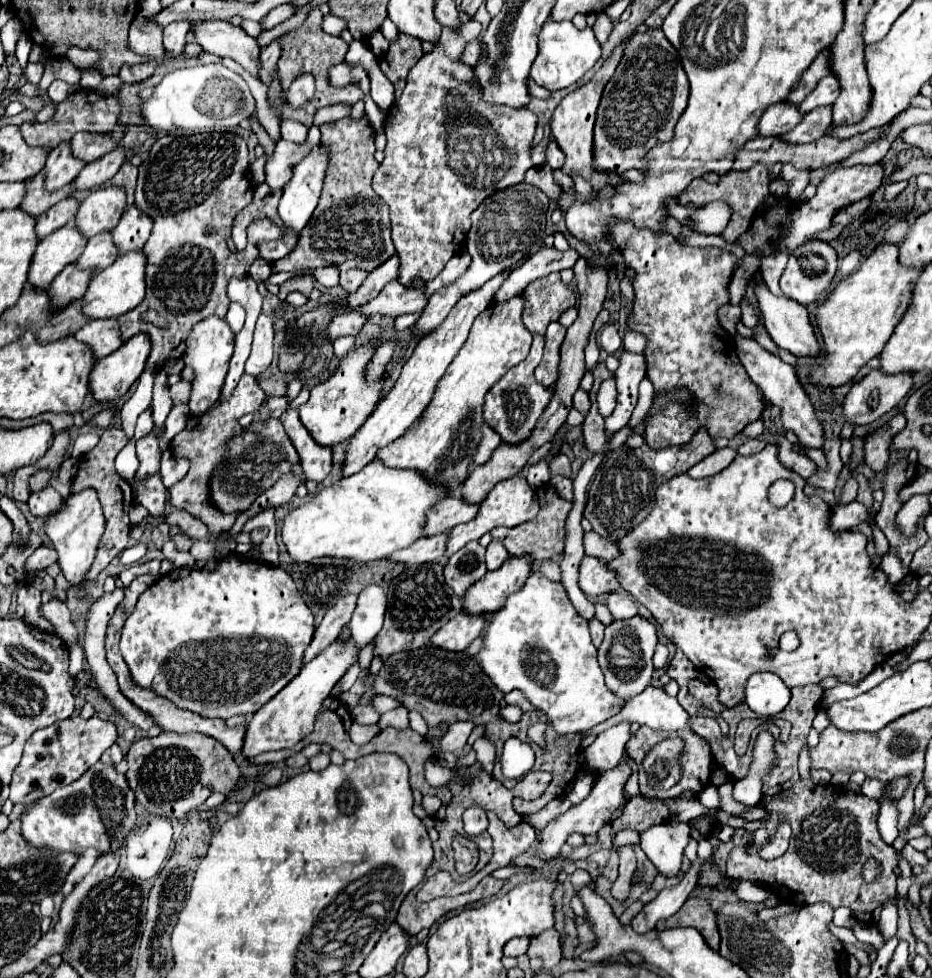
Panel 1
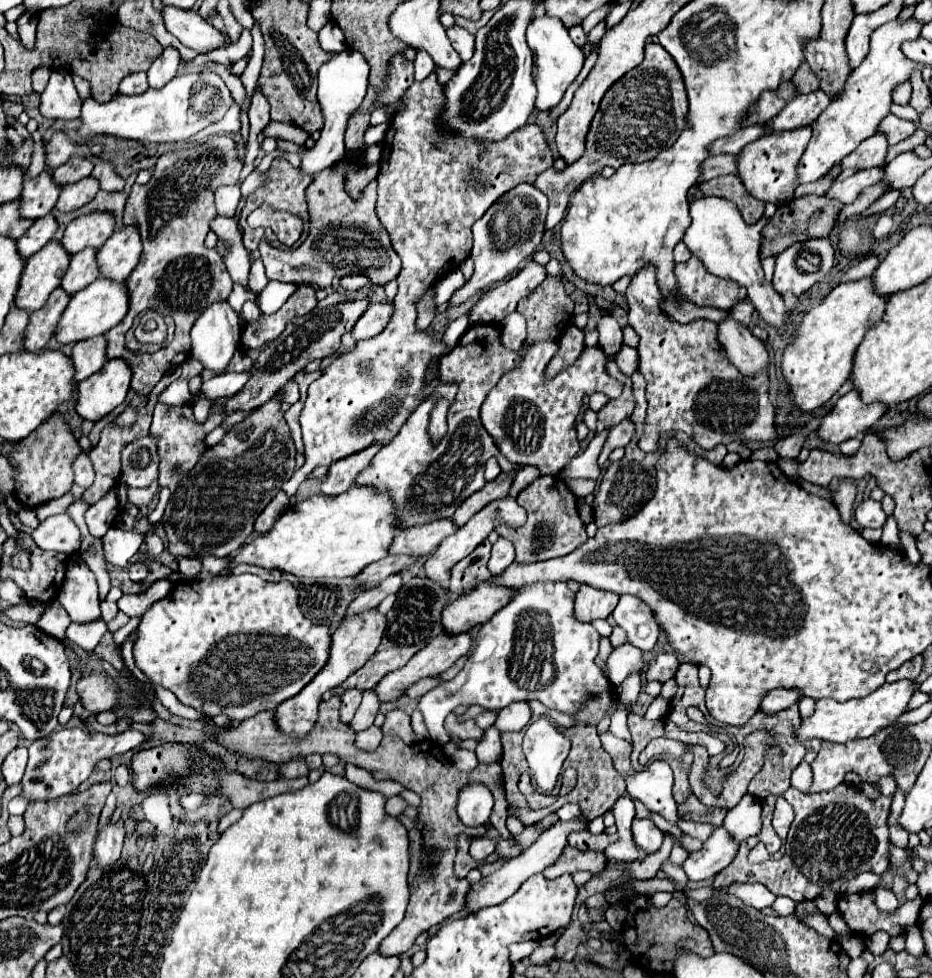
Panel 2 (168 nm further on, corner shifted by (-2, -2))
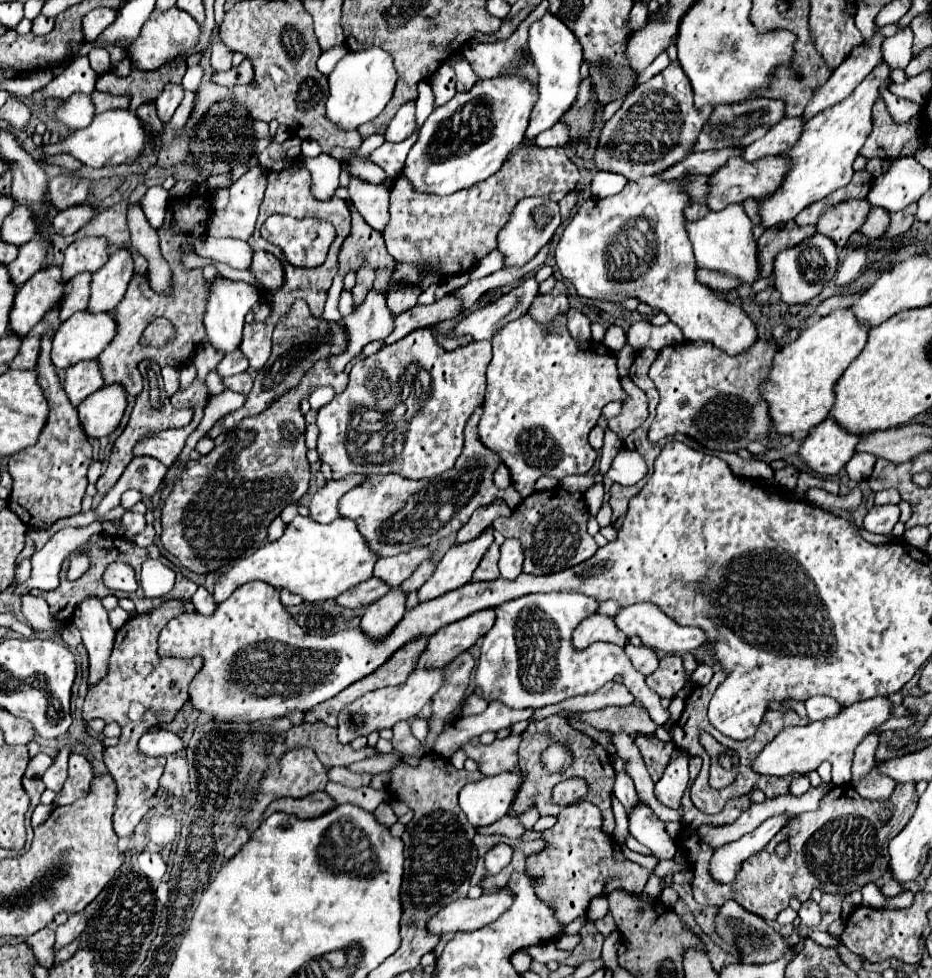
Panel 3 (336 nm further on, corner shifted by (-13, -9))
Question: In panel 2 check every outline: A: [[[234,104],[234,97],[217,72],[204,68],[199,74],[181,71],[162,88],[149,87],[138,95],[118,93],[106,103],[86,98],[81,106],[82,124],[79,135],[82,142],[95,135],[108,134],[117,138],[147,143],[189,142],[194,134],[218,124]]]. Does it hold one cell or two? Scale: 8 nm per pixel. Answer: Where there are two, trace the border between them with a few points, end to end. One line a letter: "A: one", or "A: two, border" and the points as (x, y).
A: one

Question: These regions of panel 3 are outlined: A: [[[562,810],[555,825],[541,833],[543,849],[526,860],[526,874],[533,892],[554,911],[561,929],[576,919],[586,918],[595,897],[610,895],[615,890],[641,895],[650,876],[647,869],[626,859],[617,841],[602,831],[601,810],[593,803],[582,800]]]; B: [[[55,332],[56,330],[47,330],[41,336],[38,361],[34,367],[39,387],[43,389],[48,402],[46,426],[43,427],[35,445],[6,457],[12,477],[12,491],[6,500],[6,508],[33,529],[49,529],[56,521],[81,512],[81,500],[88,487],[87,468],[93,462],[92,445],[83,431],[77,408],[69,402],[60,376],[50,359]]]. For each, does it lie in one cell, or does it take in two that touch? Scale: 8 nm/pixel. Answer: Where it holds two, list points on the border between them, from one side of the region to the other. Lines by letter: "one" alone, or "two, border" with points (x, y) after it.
A: one
B: one

